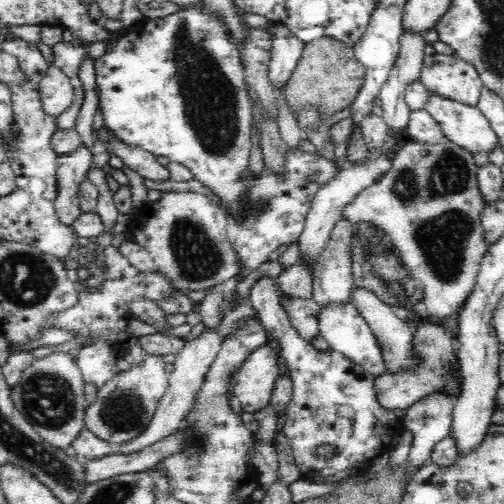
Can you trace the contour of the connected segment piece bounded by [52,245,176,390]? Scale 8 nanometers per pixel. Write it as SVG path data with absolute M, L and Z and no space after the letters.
M113 245L104 247L106 256L106 272L104 282L94 288L92 292L80 292L79 301L72 307L54 314L52 323L57 329L68 329L74 333L72 339L90 339L92 344L86 348L80 348L74 353L76 365L80 367L84 384L91 382L97 390L117 374L116 362L118 352L123 344L118 339L118 334L126 332L128 322L133 319L129 304L137 298L146 298L151 301L160 300L172 296L176 290L158 272L140 271L128 264L127 259Z

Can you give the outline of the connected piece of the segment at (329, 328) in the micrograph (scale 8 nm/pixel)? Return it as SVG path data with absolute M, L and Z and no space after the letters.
M330 303L321 306L318 326L319 334L326 339L329 348L334 352L346 355L352 362L364 367L364 370L375 377L380 376L385 371L385 360L377 336L352 303Z

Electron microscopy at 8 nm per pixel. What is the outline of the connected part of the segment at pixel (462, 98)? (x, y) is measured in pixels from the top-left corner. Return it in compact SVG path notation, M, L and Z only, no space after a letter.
M430 50L424 56L419 81L436 95L474 107L484 86L474 65Z

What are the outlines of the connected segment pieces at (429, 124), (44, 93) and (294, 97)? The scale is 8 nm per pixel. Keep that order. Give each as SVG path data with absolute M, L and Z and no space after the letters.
M425 109L412 111L406 133L410 140L422 144L447 143L449 139Z
M50 66L39 82L42 107L49 116L58 117L74 100L74 88L71 78L62 74L62 69Z
M322 36L320 39L306 43L298 65L284 86L284 99L290 105L297 122L300 110L306 105L322 107L323 116L321 118L326 120L351 106L364 80L365 68L357 62L353 48L329 36Z

